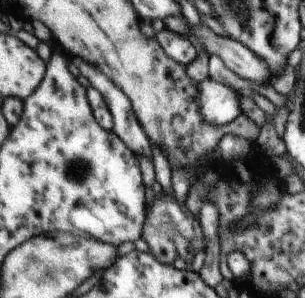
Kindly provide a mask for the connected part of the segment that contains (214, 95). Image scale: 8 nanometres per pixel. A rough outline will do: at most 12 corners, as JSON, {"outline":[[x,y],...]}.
{"outline":[[214,80],[198,84],[204,122],[225,126],[242,115],[241,96]]}

